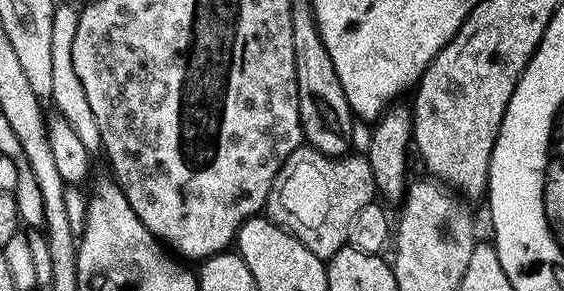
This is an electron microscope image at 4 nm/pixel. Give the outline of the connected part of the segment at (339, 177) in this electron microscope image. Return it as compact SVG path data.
M302 146L293 152L288 160L284 161L277 172L277 178L273 182L272 191L277 196L277 204L289 216L297 216L297 228L295 235L308 246L308 248L328 262L337 251L346 247L351 236L353 220L374 199L375 185L373 171L368 159L364 155L353 156L345 154L340 158L324 156L316 148Z

